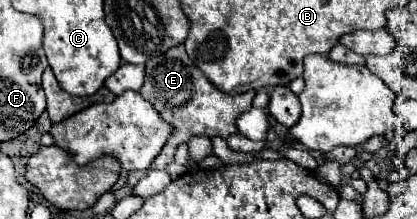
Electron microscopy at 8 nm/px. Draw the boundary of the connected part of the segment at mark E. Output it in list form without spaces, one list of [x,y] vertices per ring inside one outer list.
[[[183,45],[171,47],[163,55],[149,59],[145,69],[147,69],[147,75],[145,75],[145,83],[143,83],[139,93],[149,103],[153,103],[153,107],[161,113],[161,117],[167,123],[171,123],[175,127],[173,135],[169,137],[169,143],[165,143],[163,151],[151,163],[151,169],[161,169],[167,163],[171,163],[175,149],[183,141],[189,141],[195,135],[201,135],[201,137],[215,137],[217,135],[217,137],[225,139],[225,137],[237,133],[235,121],[243,111],[251,109],[251,101],[255,97],[255,91],[247,91],[247,93],[241,93],[241,95],[229,95],[229,93],[217,89],[201,73],[201,69],[195,67],[195,63],[185,53]]]

